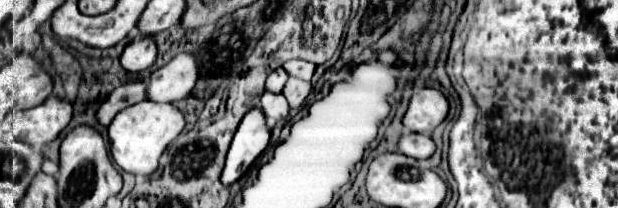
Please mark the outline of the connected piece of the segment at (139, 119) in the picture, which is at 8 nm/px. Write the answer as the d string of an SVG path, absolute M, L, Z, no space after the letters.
M142 101L138 105L130 105L120 111L108 127L110 139L110 153L114 163L134 175L150 175L158 167L158 159L164 149L184 131L186 119L184 113L174 107L172 103L156 103L156 101Z

